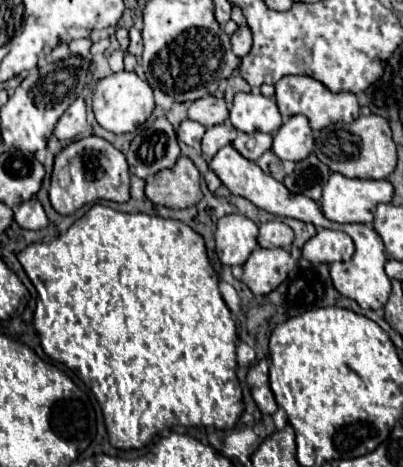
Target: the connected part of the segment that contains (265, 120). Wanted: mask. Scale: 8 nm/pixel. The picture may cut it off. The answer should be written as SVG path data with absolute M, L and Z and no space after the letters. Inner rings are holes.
M238 92L230 108L230 122L240 132L274 134L282 124L282 116L274 98L252 92Z

